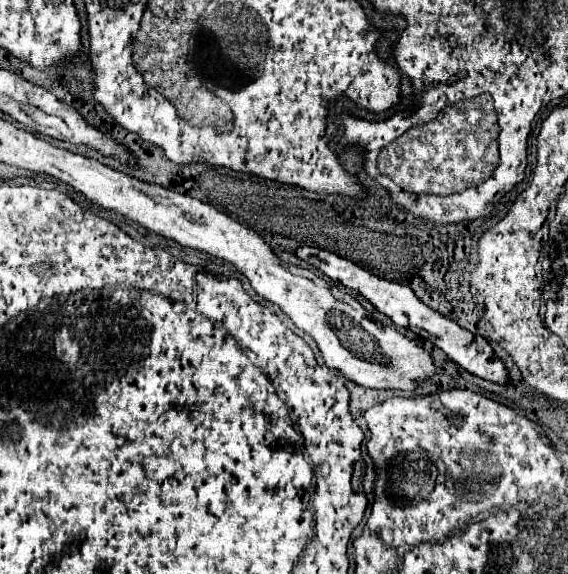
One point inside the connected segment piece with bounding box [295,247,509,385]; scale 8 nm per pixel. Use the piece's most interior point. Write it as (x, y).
(471, 352)

